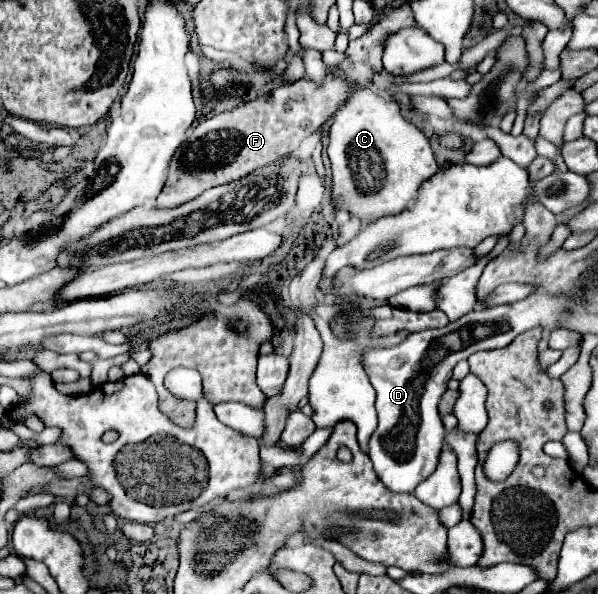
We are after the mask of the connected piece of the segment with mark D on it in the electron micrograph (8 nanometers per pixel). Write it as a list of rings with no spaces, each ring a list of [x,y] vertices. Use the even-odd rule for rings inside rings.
[[[538,290],[530,294],[528,298],[514,302],[514,304],[500,304],[494,308],[476,308],[474,312],[466,314],[464,318],[450,322],[446,328],[434,328],[410,334],[410,338],[402,340],[402,344],[394,344],[392,348],[374,348],[364,350],[362,366],[368,374],[370,384],[376,390],[376,412],[378,412],[378,428],[370,438],[370,460],[374,464],[374,470],[382,484],[390,488],[392,492],[404,492],[412,494],[416,484],[426,480],[434,468],[438,466],[438,456],[444,448],[444,424],[438,414],[438,402],[440,396],[446,390],[448,380],[452,378],[452,368],[470,354],[478,350],[492,350],[492,348],[504,348],[508,346],[518,334],[530,330],[530,328],[542,328],[542,330],[558,330],[562,328],[562,318],[566,312],[572,312],[576,308],[582,308],[582,302],[578,298],[572,298],[568,294],[550,294],[546,290]]]

